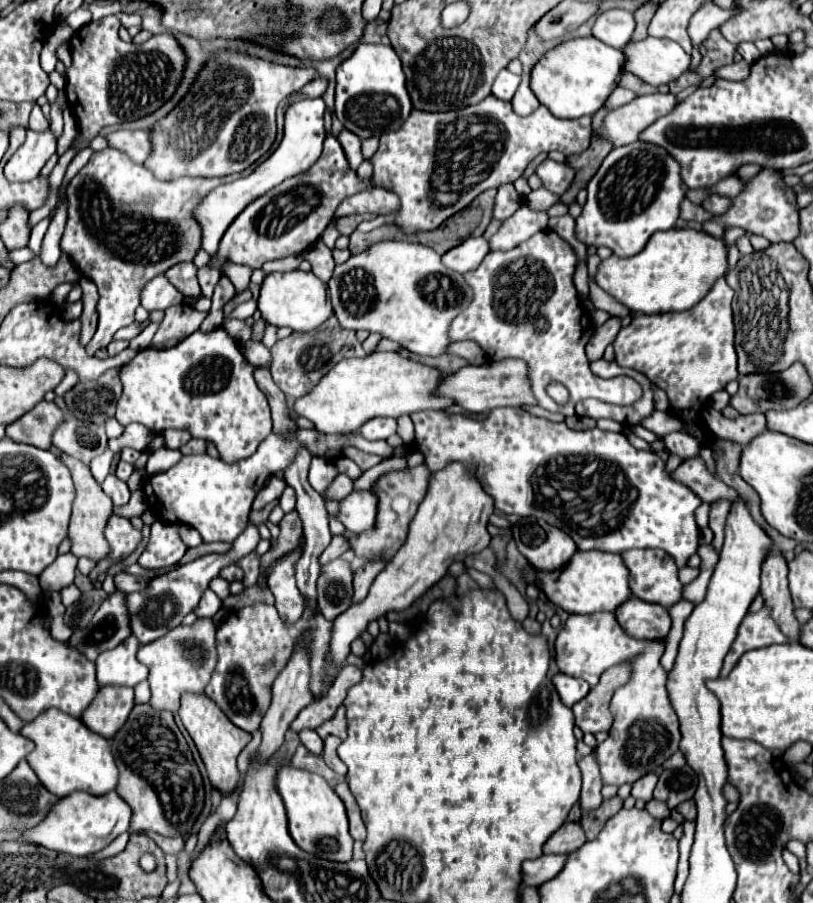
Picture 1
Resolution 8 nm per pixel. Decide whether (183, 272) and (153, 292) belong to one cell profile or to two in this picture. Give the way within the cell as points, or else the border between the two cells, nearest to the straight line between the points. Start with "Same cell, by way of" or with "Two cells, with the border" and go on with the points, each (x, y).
Two cells, with the border (165, 274), (168, 281), (185, 296)

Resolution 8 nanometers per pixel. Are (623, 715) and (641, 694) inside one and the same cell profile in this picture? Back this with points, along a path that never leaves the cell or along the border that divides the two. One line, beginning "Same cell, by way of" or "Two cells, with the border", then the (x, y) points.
Same cell, by way of (633, 706)

